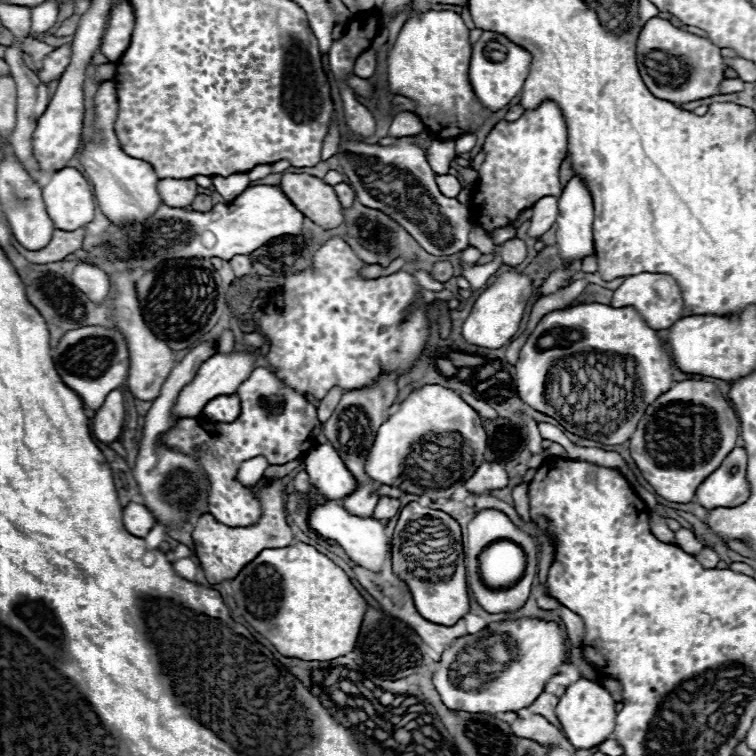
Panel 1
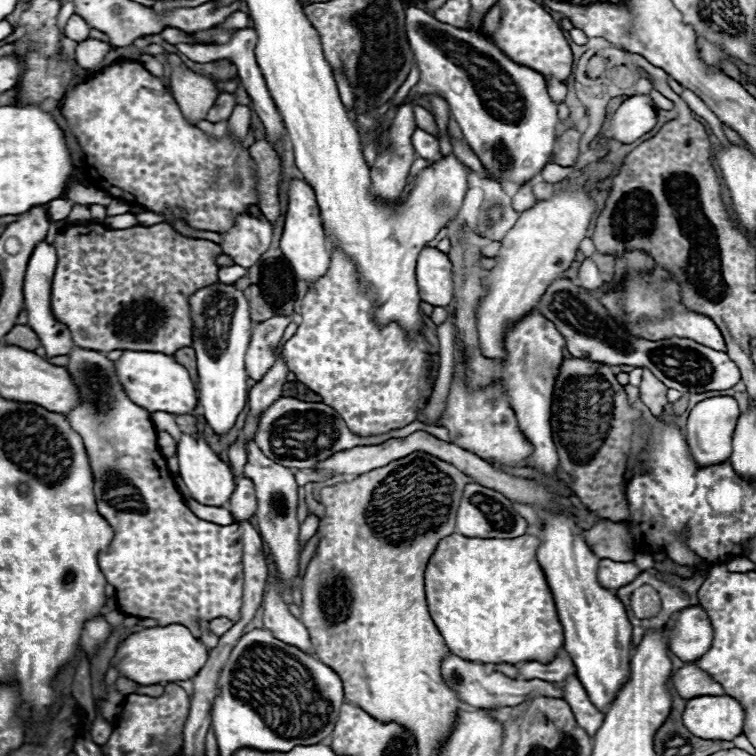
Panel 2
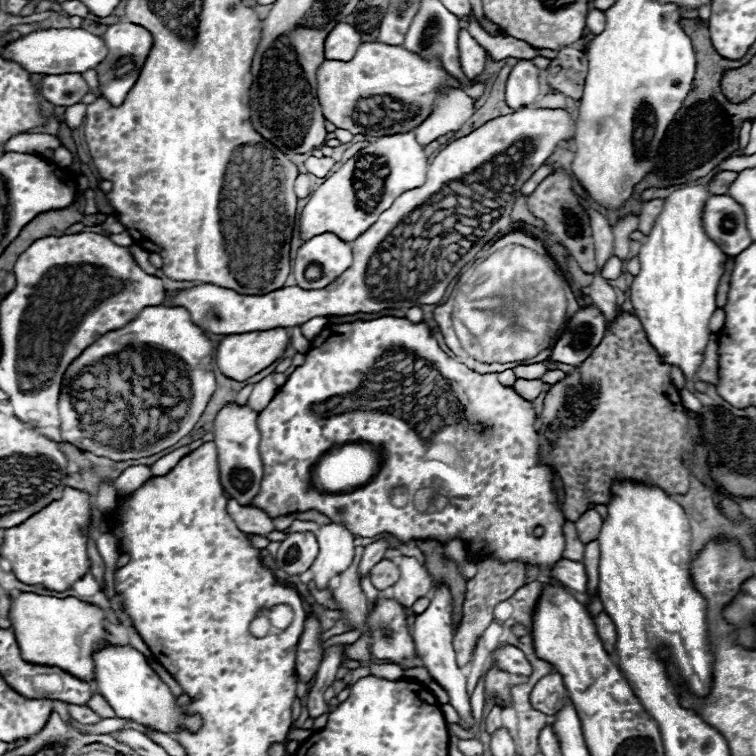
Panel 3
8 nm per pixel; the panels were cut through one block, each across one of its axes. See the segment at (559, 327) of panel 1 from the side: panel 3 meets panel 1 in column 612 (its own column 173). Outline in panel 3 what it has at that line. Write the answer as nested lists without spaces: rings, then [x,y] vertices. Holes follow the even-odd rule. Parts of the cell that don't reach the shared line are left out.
[[[142,308],[132,322],[120,330],[112,330],[100,336],[66,368],[58,398],[62,440],[78,446],[84,452],[92,452],[116,462],[146,458],[174,446],[194,428],[210,396],[214,394],[216,380],[210,370],[212,352],[212,342],[196,324],[192,324],[186,308]]]

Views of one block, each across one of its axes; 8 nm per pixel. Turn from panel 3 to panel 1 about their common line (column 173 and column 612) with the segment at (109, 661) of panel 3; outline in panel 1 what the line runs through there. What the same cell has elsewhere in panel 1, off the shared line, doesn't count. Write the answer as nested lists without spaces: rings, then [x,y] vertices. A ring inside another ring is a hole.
[[[578,678],[574,684],[570,684],[564,692],[564,696],[560,698],[558,706],[556,706],[556,716],[562,724],[562,730],[566,734],[566,738],[570,740],[570,744],[574,748],[594,748],[598,744],[602,744],[612,732],[614,732],[614,720],[616,720],[616,700],[614,696],[602,688],[600,684],[586,680],[586,678]]]

